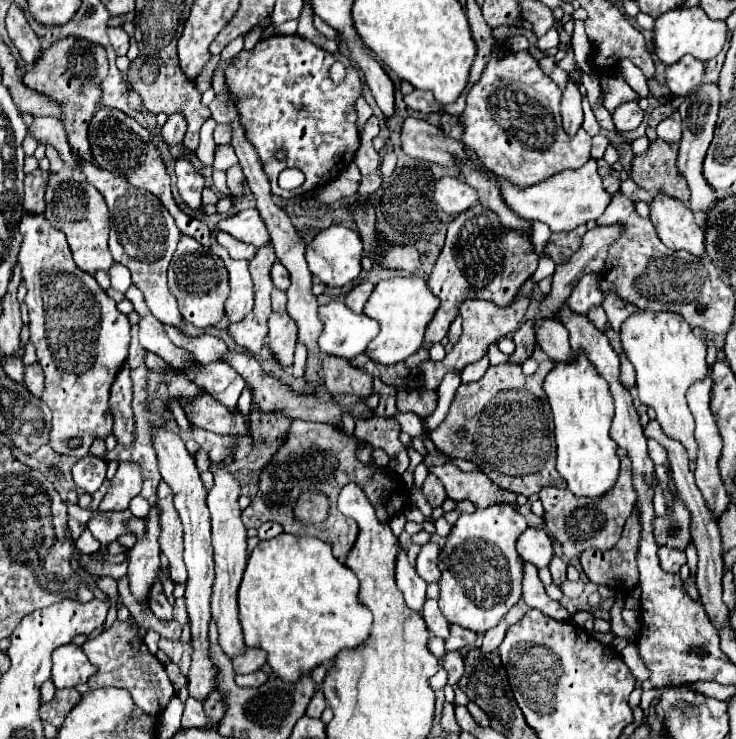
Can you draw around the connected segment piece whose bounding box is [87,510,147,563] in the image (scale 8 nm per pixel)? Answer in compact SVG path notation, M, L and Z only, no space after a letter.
M95 510L91 520L87 522L87 530L101 542L103 551L92 554L93 559L102 563L115 563L116 558L107 552L107 544L123 534L133 534L137 540L141 540L147 530L145 522L147 518L137 518L131 514L131 510L121 510L119 514L103 514L101 510Z

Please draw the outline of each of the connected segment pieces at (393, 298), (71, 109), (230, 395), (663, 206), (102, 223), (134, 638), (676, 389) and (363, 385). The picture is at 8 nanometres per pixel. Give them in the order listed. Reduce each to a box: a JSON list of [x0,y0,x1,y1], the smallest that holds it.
[[345,276,439,364],[23,38,107,160],[189,362,245,410],[651,194,705,258],[45,166,115,274],[85,620,175,716],[621,310,707,460],[323,358,373,398]]

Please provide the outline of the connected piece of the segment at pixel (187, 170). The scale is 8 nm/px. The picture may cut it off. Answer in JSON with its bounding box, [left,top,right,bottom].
[175,158,205,208]

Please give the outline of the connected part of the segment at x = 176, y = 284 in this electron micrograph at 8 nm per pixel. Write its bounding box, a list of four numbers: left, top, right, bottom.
[169,236,229,328]

